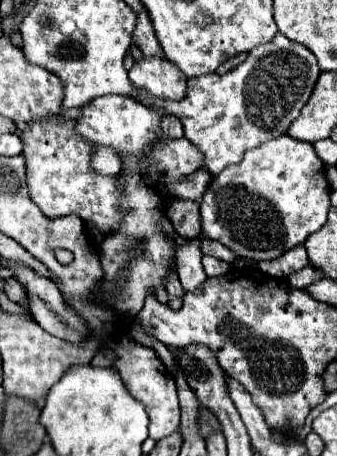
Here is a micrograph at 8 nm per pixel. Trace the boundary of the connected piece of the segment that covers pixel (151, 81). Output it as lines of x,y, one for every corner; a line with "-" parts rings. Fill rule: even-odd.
144,56
134,62
128,78
136,94
148,92
148,100
184,100
188,78
182,70
164,56

